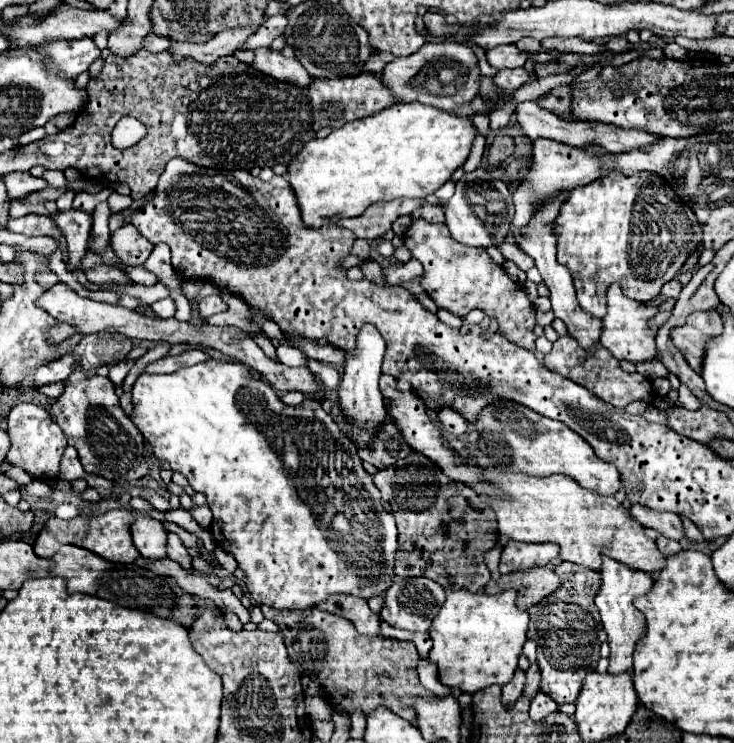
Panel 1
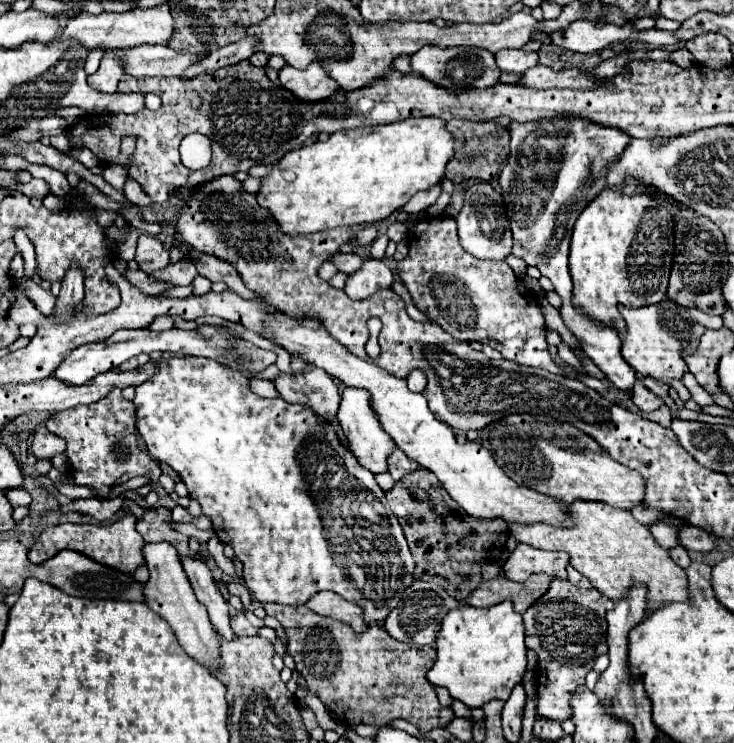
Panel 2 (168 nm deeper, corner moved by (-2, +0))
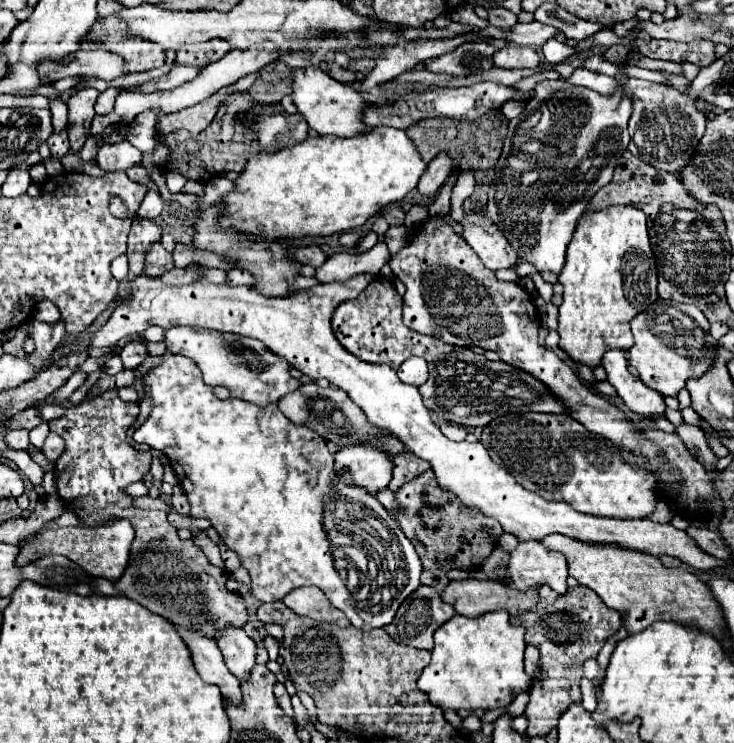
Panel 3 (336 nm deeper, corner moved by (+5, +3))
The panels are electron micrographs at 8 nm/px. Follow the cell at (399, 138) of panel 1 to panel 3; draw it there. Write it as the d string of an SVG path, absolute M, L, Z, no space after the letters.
M377 126L371 132L363 132L351 138L307 138L293 148L283 148L273 154L257 154L257 158L251 158L249 166L245 168L247 170L243 170L243 174L235 180L237 188L223 198L227 206L221 214L221 224L249 232L257 238L293 240L303 236L331 236L363 226L387 204L401 202L425 174L427 162L421 158L415 142L407 136L405 130Z

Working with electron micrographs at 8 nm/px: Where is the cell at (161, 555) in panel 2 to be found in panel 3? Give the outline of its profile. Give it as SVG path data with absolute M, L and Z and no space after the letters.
M175 626L175 628L179 632L179 636L183 638L185 646L189 648L191 660L193 660L199 676L207 684L219 686L223 698L227 698L231 702L241 702L239 680L225 666L225 662L221 658L221 652L217 650L215 640L211 640L207 636L201 636L193 628L183 628L183 626Z

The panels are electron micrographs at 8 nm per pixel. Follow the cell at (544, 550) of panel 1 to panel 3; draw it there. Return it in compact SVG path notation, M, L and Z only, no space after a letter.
M537 540L519 542L519 546L511 552L507 572L511 580L509 584L517 590L549 584L559 594L567 592L565 556L543 548Z

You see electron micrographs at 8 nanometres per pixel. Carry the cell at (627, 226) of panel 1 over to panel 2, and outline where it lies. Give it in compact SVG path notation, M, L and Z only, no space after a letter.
M614 187L604 189L578 217L572 233L570 245L570 275L574 281L572 303L576 309L584 309L592 321L600 321L600 325L612 325L620 335L624 335L624 321L614 321L614 305L626 307L646 307L660 303L666 299L668 275L672 269L674 257L674 205L660 205L652 197L644 197L644 193L636 193L632 197L622 195Z

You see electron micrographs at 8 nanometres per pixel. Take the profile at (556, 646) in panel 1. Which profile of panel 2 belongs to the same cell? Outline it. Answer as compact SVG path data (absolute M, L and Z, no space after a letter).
M586 577L580 579L578 585L562 579L552 579L550 589L524 613L526 625L526 647L534 649L538 655L538 671L542 677L538 681L538 717L550 717L550 721L566 721L572 715L570 697L576 687L584 685L586 673L592 669L592 663L598 655L606 653L606 613L612 609L614 603L596 591Z

